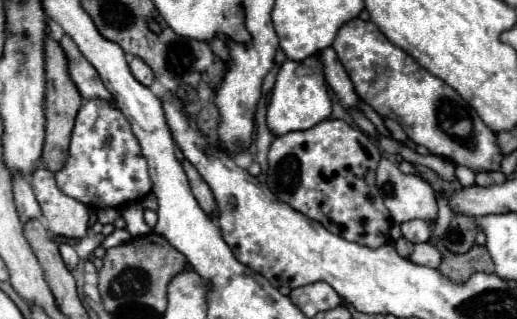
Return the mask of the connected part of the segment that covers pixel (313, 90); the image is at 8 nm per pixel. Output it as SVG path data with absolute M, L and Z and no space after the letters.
M307 58L303 62L285 60L277 82L273 88L271 102L267 106L267 128L273 136L283 136L291 130L309 130L331 114L331 98L327 94L327 84L323 78L323 68L317 58Z

